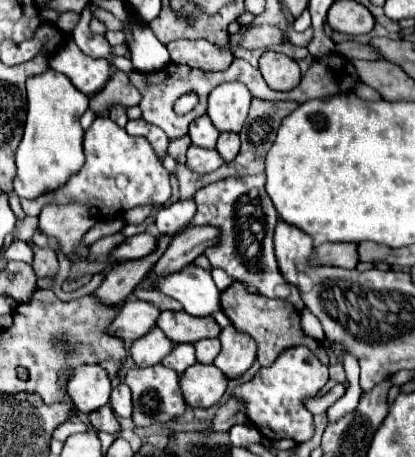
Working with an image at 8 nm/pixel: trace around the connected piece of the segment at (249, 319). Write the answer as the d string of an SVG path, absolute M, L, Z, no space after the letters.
M235 281L229 289L221 293L221 311L231 319L237 331L249 333L257 341L257 361L261 365L271 365L279 357L281 351L289 347L297 347L297 345L309 347L319 357L321 363L329 365L329 355L325 347L301 329L299 311L291 303L285 303L281 299L269 299L263 295L251 295L245 291L245 287L239 281Z

